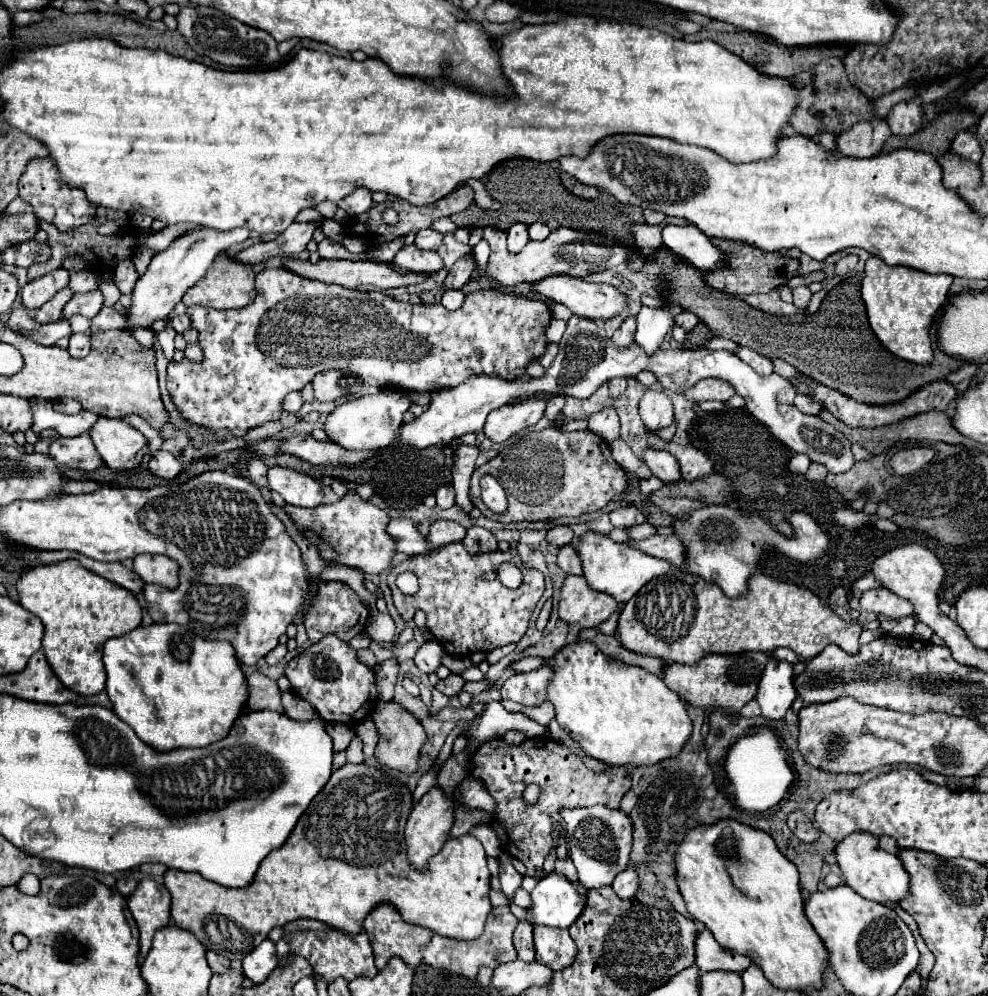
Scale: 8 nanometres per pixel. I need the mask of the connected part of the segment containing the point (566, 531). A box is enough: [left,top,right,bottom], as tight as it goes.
[547,525,573,547]

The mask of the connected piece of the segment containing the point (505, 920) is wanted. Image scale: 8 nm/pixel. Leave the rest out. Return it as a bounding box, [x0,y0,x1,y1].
[421,907,519,979]

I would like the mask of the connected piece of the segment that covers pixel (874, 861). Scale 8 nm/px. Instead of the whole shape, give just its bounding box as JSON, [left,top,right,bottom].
[835,833,909,903]

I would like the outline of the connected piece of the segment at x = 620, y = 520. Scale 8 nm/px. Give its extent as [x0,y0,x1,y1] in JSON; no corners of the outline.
[609,505,645,527]

